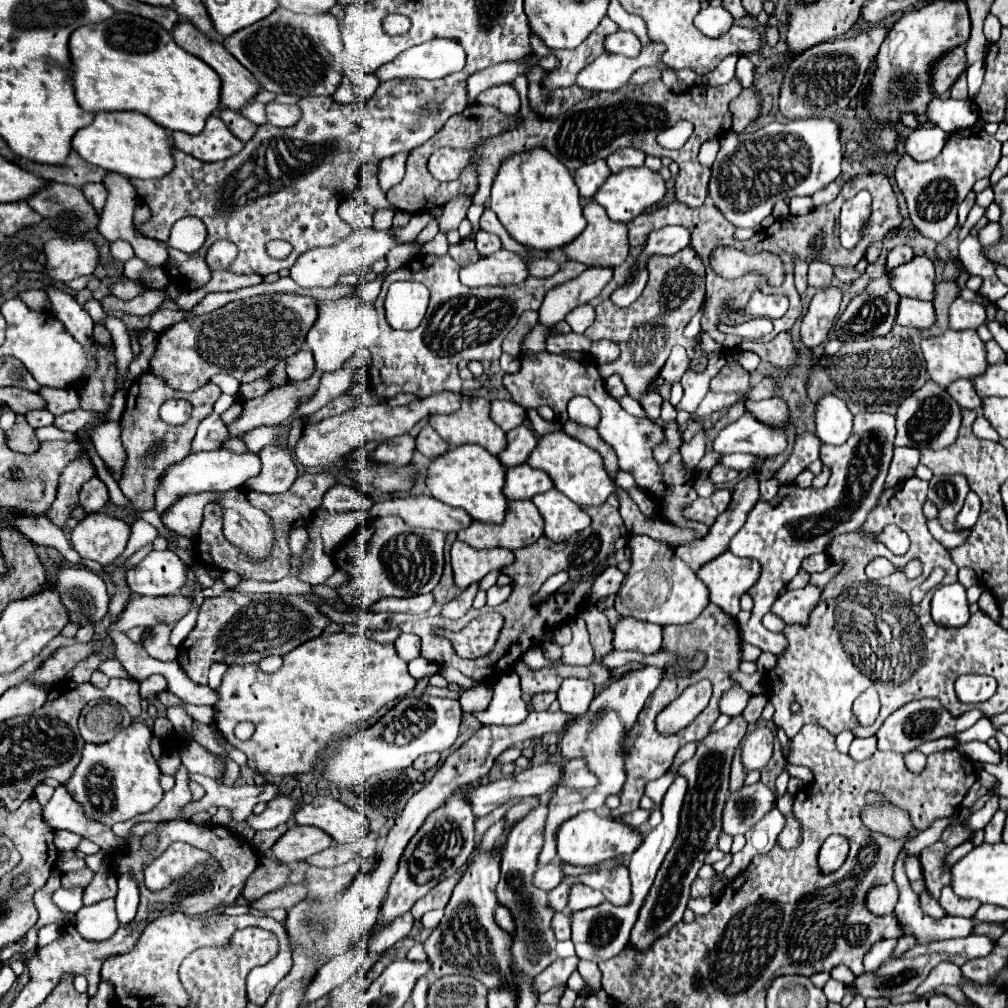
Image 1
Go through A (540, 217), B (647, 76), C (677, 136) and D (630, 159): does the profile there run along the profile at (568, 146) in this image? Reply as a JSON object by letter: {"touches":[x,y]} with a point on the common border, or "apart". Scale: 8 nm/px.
{"A":{"touches":[521,151]},"B":{"touches":[644,84]},"C":{"touches":[671,126]},"D":{"touches":[625,147]}}

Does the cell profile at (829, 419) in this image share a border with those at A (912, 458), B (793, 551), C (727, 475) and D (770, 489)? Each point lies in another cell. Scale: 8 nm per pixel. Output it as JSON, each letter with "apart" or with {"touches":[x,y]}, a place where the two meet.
{"A":"apart","B":{"touches":[848,436]},"C":"apart","D":"apart"}

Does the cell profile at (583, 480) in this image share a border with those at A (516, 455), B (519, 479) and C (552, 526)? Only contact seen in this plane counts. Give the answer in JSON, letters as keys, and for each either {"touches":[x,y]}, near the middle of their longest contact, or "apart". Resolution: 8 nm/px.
{"A":{"touches":[532,450]},"B":{"touches":[543,470]},"C":{"touches":[567,497]}}

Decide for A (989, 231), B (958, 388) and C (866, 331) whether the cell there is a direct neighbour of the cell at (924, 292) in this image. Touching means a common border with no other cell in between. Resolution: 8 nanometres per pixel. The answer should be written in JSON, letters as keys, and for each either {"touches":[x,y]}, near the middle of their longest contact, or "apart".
{"A":"apart","B":"apart","C":{"touches":[891,287]}}

